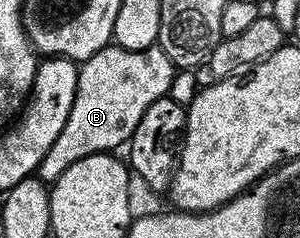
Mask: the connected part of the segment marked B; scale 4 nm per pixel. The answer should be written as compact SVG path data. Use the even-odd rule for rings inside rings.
M109 46L98 50L98 54L83 61L79 65L77 92L74 94L74 104L70 109L70 116L66 119L66 126L62 128L61 134L41 160L38 169L39 179L45 182L54 182L70 166L74 166L74 162L95 152L111 153L119 144L120 147L127 145L134 134L134 126L138 126L138 121L141 120L142 114L146 114L150 102L169 95L173 91L171 89L172 75L174 75L174 69L170 58L166 58L166 54L159 46L153 46L144 52Z

